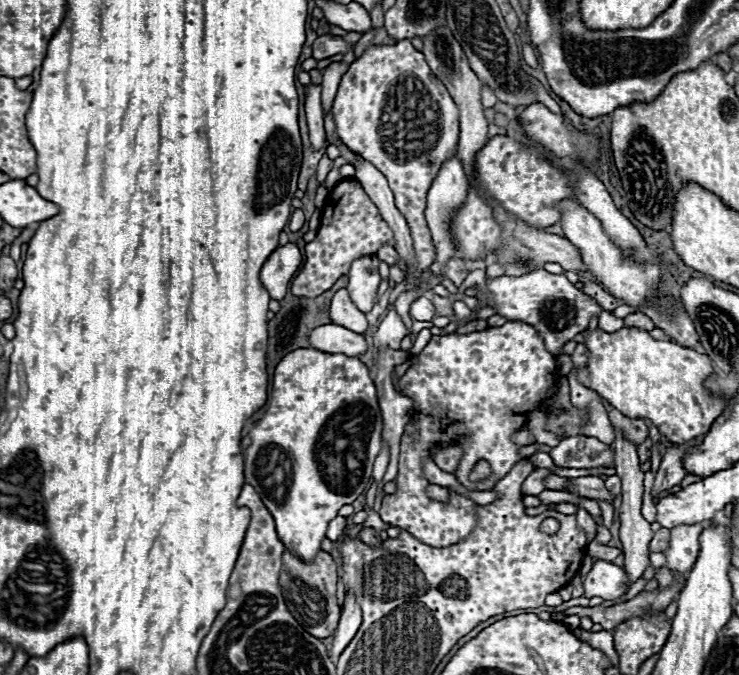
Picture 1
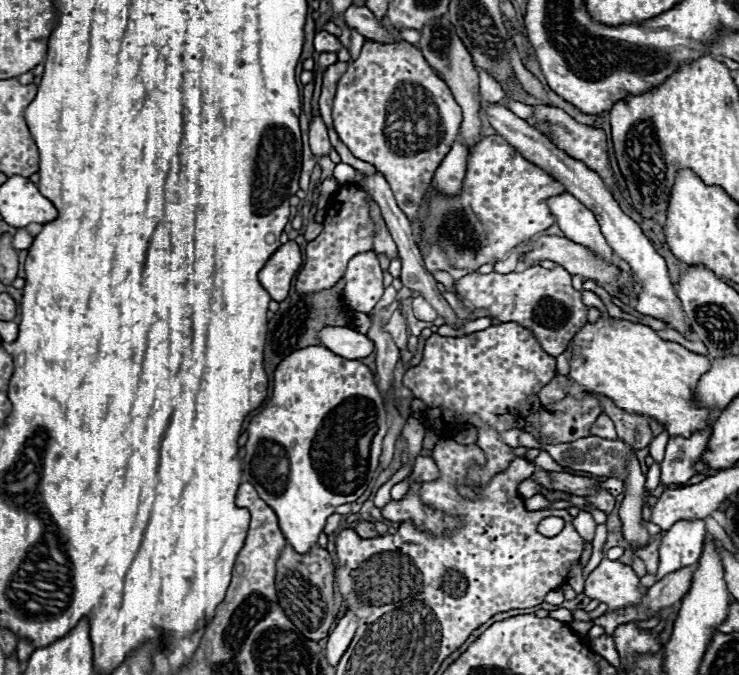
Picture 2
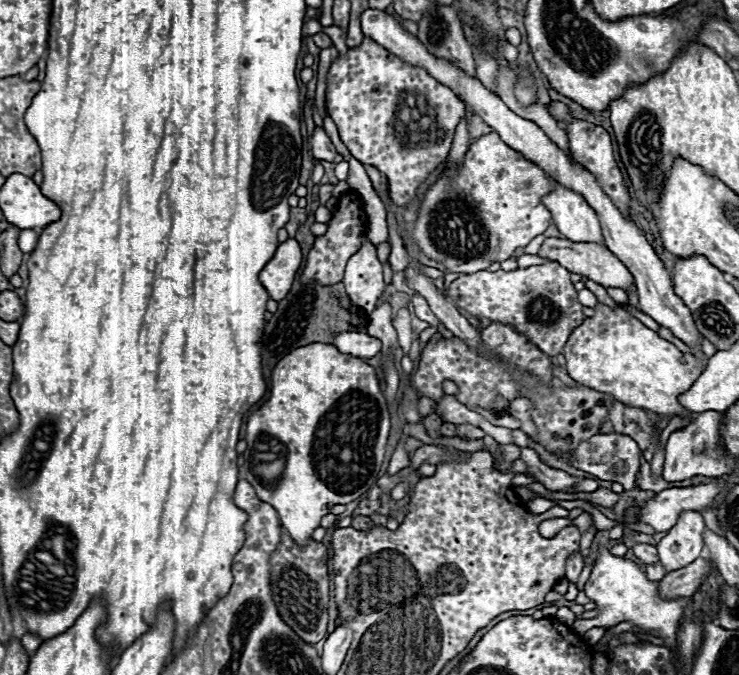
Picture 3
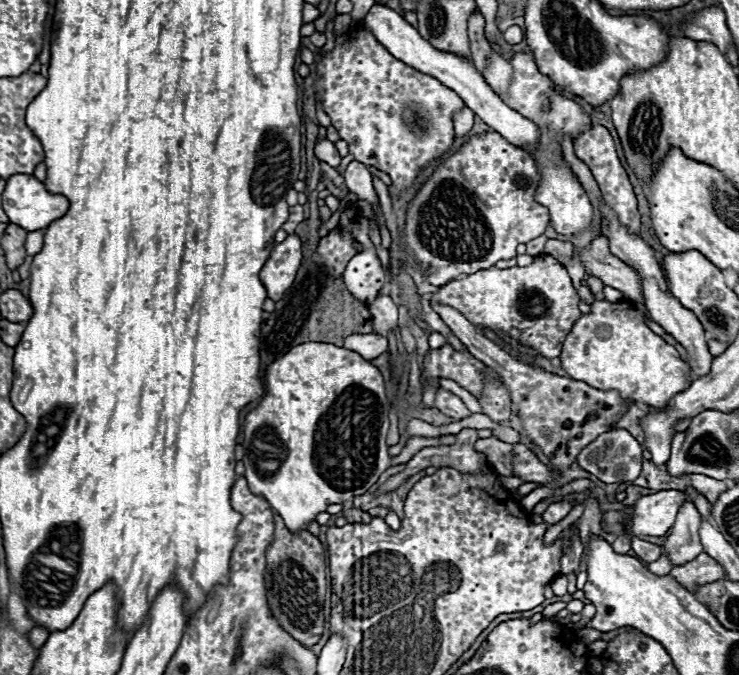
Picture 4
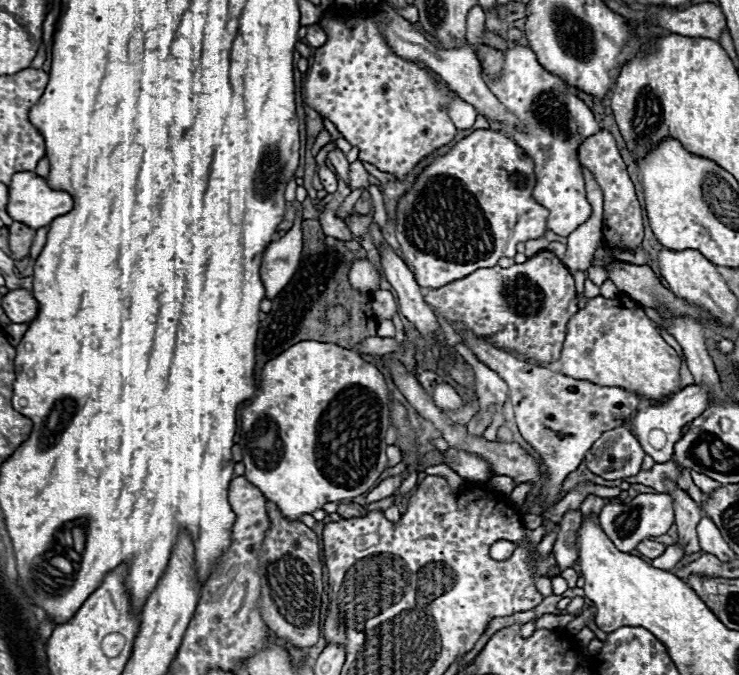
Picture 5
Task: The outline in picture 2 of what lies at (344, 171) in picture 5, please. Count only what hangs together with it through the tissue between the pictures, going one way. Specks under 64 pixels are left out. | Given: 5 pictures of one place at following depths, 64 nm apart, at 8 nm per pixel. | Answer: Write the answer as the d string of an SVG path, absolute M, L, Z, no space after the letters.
M320 116L312 118L312 124L310 124L310 148L314 156L328 156L332 150L332 144L328 140L328 130Z

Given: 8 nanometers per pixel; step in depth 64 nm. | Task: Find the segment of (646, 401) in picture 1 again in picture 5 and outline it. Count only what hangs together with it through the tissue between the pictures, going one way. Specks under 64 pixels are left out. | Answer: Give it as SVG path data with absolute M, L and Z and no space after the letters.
M624 292L614 298L588 298L586 306L566 326L560 362L562 374L600 386L624 386L644 394L648 400L662 400L680 388L680 358L676 350L660 336L658 324L646 316L644 308Z

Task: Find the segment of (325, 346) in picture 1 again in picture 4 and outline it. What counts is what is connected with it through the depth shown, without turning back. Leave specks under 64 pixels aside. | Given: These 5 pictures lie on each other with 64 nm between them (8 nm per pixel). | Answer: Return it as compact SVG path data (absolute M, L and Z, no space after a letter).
M354 334L344 340L344 348L358 352L366 360L372 360L388 350L388 340L378 334Z

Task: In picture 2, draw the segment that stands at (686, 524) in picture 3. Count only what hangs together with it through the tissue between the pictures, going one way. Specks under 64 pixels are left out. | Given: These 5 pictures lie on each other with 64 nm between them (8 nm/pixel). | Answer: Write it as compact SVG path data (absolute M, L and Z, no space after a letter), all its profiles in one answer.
M704 520L676 522L660 540L660 568L656 574L657 581L674 570L696 564L704 550L704 538Z

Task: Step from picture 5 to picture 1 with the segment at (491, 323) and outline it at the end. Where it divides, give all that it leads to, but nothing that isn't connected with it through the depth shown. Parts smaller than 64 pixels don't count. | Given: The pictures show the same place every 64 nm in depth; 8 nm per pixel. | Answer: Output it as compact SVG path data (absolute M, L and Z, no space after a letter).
M532 270L524 276L498 276L498 278L486 278L484 288L472 286L472 296L484 304L496 310L506 320L518 320L534 326L548 348L550 354L558 356L568 340L572 340L576 334L584 332L588 328L590 316L600 312L600 306L596 300L586 296L582 290L578 290L566 274L552 274L546 270Z

